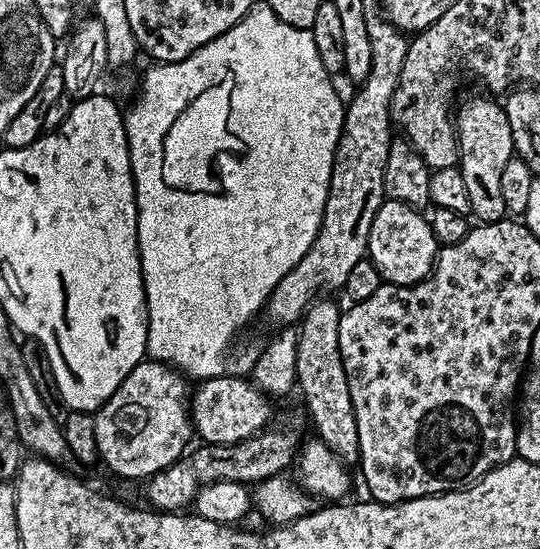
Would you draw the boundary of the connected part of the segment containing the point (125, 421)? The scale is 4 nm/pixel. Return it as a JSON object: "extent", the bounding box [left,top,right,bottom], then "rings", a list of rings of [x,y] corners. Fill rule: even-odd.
{"extent":[95,359,194,479],"rings":[[[146,359],[140,361],[133,370],[119,383],[112,393],[95,413],[95,443],[99,443],[98,458],[113,473],[121,477],[141,477],[148,479],[160,469],[174,465],[180,461],[183,454],[190,448],[189,437],[194,436],[193,423],[189,420],[187,398],[190,396],[190,386],[186,378],[172,365],[161,361]]]}

